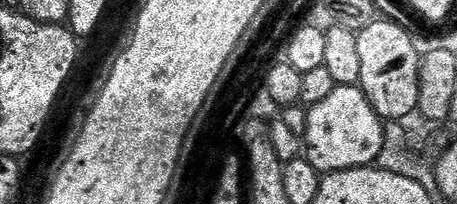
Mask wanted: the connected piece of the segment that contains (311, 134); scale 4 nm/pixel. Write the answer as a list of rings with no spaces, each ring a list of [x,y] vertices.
[[[336,86],[330,97],[307,108],[307,112],[306,133],[302,139],[306,144],[306,157],[314,169],[321,173],[331,173],[375,164],[383,147],[385,120],[374,113],[370,101],[366,101],[359,86]]]

